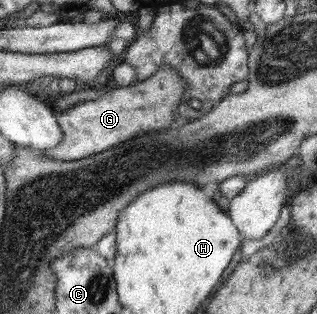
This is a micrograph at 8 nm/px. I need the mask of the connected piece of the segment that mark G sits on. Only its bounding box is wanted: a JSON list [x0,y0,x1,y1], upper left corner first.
[41,65,183,161]

